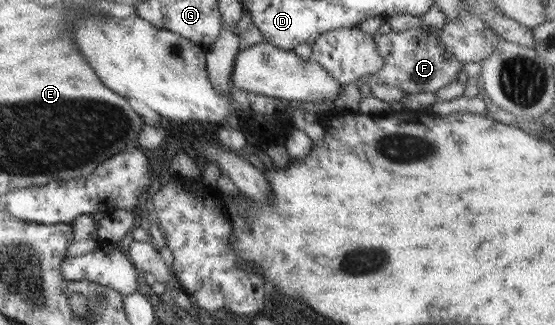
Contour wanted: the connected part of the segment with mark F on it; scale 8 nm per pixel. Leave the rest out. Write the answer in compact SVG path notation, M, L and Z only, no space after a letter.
M418 26L406 31L390 31L388 34L374 34L376 50L382 56L384 65L378 73L372 74L372 81L380 84L399 87L404 93L436 92L450 83L460 79L462 61L456 59L454 53L446 50L438 35L440 28L434 26Z

